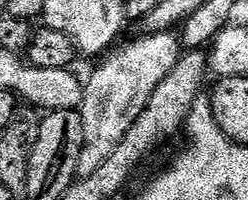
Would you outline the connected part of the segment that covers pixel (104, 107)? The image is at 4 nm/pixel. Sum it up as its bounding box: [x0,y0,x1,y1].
[77,33,183,178]

